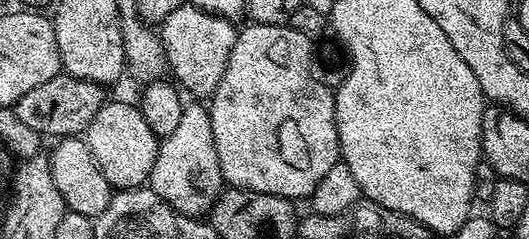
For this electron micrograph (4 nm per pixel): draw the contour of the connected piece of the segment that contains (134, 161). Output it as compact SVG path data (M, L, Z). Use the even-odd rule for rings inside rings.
M104 102L97 117L93 117L93 121L87 126L85 138L101 173L105 173L112 188L142 187L150 180L153 165L157 161L160 140L153 133L153 129L145 125L145 117L134 102Z

